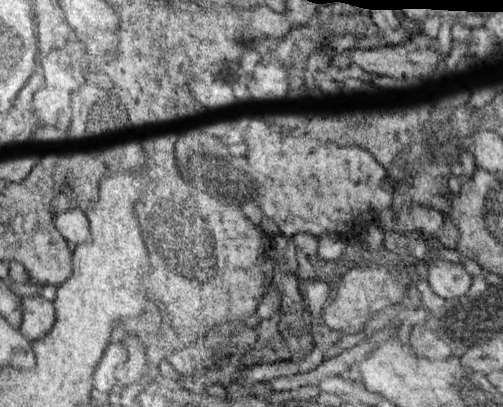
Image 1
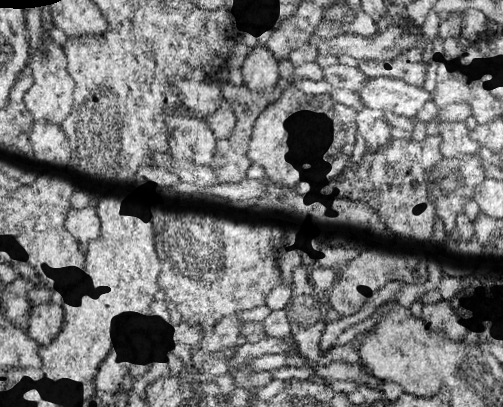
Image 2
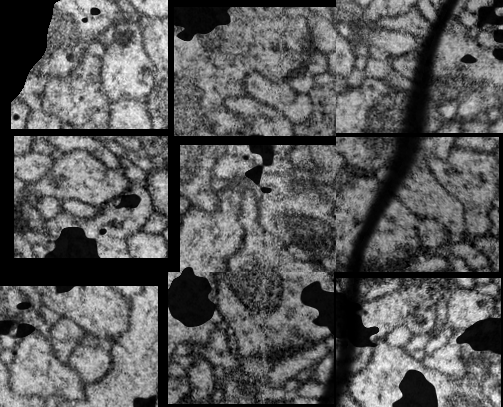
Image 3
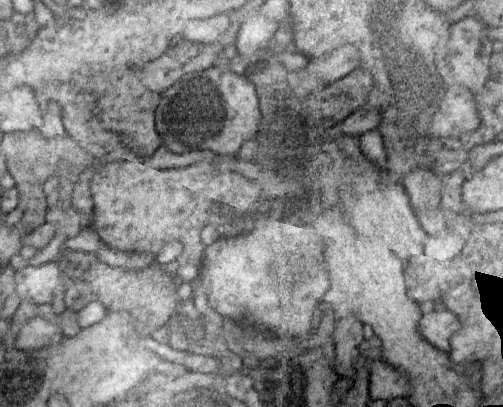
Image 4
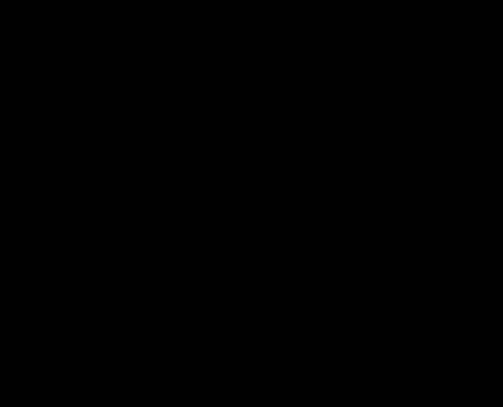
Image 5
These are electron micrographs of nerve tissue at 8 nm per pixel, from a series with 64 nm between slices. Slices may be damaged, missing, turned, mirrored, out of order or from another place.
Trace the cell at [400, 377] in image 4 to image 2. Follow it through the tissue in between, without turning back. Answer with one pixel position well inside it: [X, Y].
[110, 376]

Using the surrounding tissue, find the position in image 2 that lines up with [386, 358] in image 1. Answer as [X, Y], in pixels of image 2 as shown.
[395, 344]

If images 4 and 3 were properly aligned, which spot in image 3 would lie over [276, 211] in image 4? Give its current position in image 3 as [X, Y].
[319, 234]

